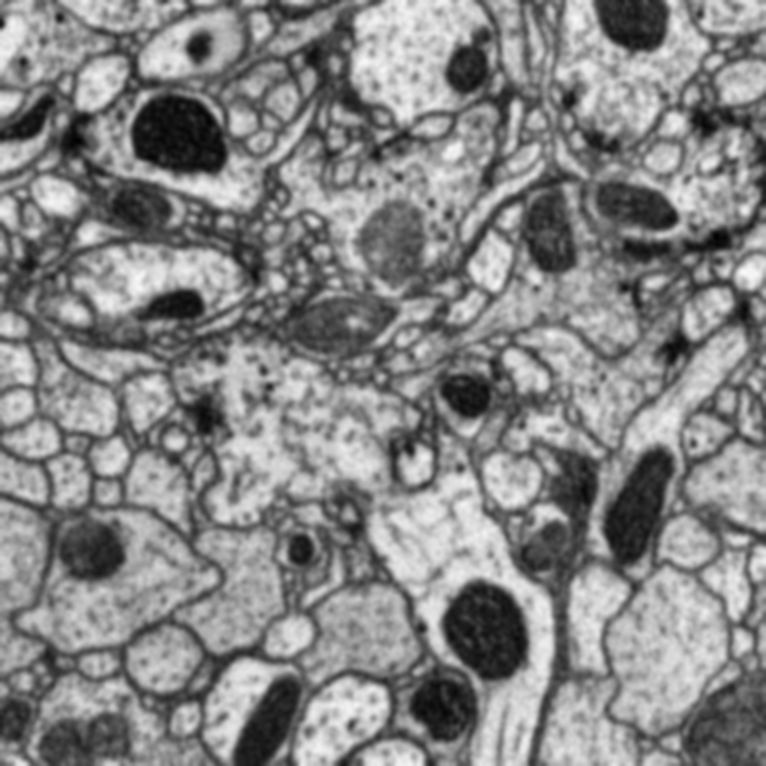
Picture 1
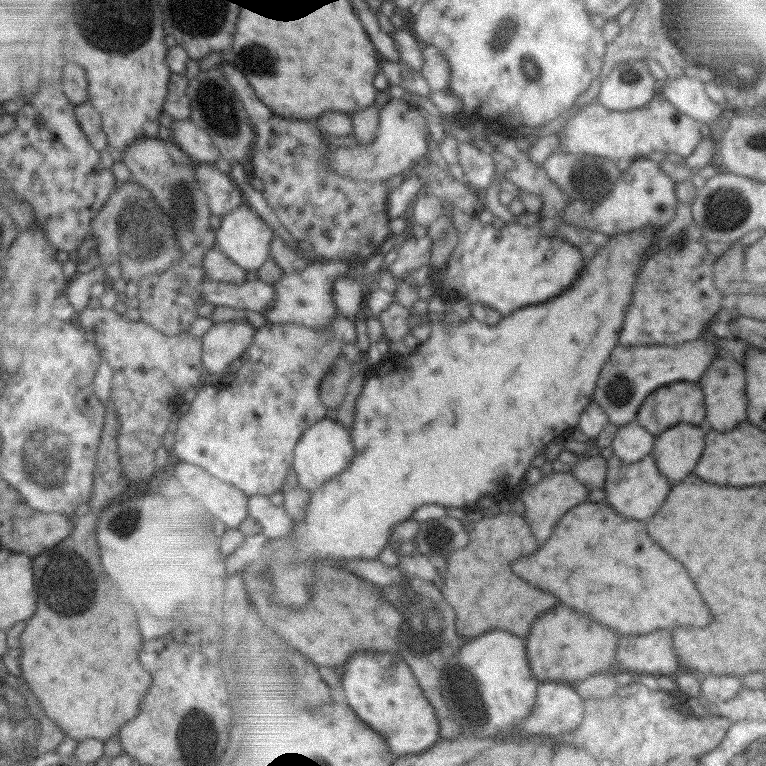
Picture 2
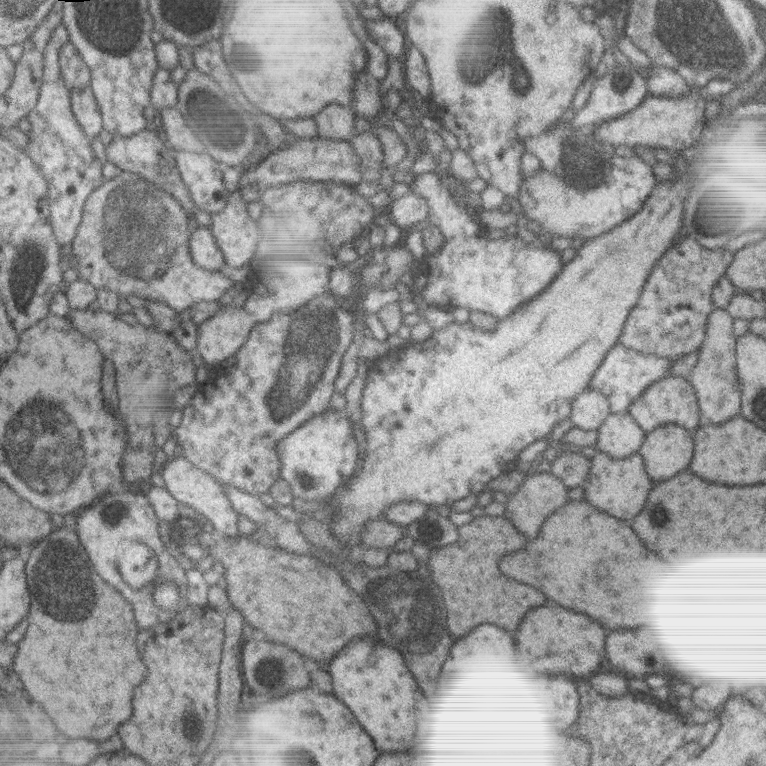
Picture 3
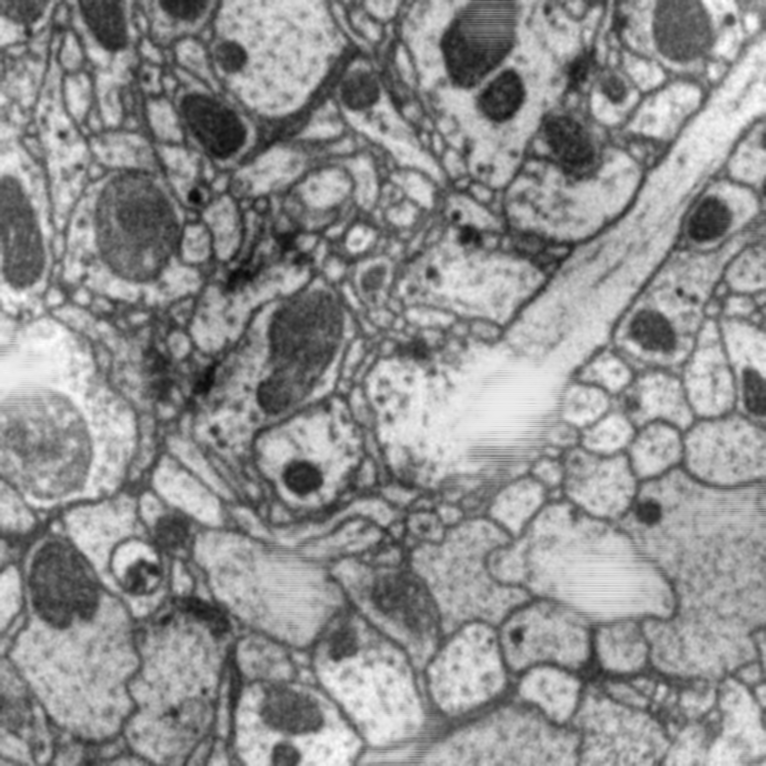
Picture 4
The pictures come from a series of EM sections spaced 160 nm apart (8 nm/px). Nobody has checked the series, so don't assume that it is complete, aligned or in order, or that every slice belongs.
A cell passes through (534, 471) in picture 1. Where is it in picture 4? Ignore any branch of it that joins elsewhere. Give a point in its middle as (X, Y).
(178, 488)

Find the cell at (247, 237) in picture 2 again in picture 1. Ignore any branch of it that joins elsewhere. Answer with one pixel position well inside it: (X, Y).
(488, 263)

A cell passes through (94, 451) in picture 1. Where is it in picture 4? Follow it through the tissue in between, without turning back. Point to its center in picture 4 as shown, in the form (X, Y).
(610, 436)

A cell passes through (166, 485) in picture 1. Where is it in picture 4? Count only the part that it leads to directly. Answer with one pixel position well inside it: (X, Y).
(513, 506)

